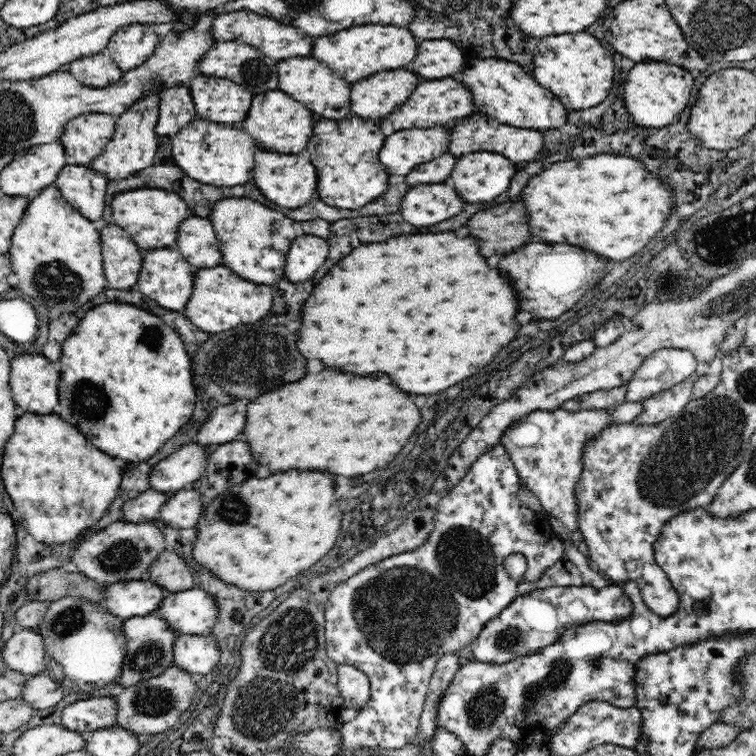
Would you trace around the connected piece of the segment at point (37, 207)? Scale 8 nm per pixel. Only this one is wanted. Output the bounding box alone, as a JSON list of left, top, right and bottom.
[8,184,107,318]

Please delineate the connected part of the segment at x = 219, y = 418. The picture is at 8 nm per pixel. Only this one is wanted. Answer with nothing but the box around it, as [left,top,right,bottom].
[194,406,242,449]

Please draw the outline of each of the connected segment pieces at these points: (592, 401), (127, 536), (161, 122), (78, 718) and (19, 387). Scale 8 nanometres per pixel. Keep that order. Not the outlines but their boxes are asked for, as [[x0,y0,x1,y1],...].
[[560,382,627,412],[71,522,166,584],[156,86,198,138],[62,698,118,734],[10,354,60,414]]

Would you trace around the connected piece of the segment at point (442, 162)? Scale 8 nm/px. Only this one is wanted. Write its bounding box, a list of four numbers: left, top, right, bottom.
[405,151,457,187]

